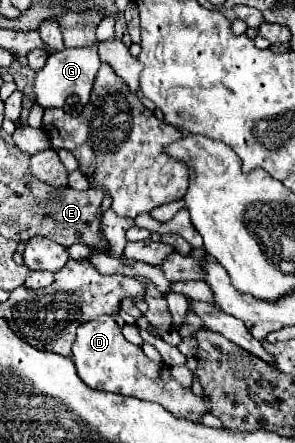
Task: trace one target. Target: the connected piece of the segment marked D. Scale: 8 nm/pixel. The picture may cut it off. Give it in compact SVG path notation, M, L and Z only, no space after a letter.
M99 316L77 328L77 338L73 342L73 362L79 378L89 388L133 396L147 402L157 402L177 418L185 418L195 424L203 414L211 412L211 402L207 400L205 394L197 396L193 394L191 388L183 388L171 376L171 368L167 364L151 362L143 354L141 346L127 342L113 316Z

